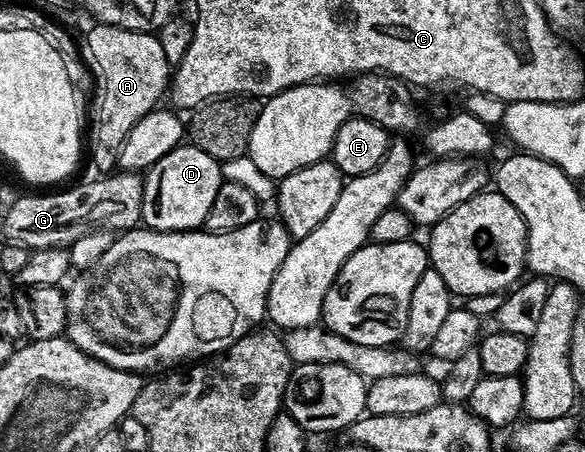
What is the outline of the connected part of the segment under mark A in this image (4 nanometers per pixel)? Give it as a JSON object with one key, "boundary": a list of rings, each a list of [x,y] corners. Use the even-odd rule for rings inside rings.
{"boundary":[[[91,25],[86,34],[84,50],[88,62],[98,69],[102,77],[102,107],[94,122],[94,143],[89,143],[90,158],[95,171],[110,172],[118,165],[118,151],[128,139],[133,126],[145,114],[155,109],[167,93],[172,82],[172,66],[165,59],[161,40],[153,33],[145,34],[115,26]],[[90,53],[90,58],[89,54]]]}

